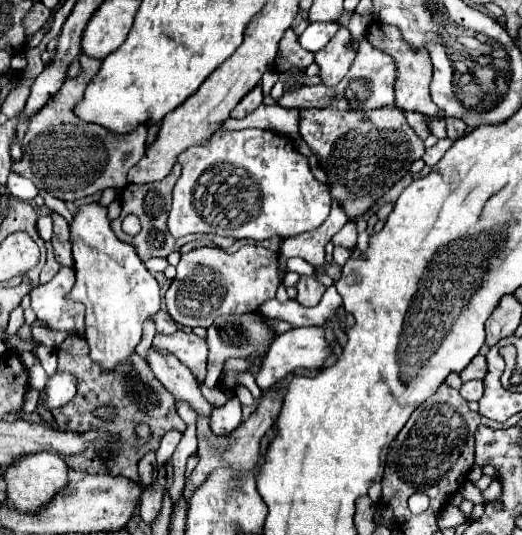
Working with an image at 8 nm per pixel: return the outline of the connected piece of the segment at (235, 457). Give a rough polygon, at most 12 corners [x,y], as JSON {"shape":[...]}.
{"shape":[[277,393],[229,435],[197,419],[199,463],[185,499],[217,467],[251,471],[281,411]]}

